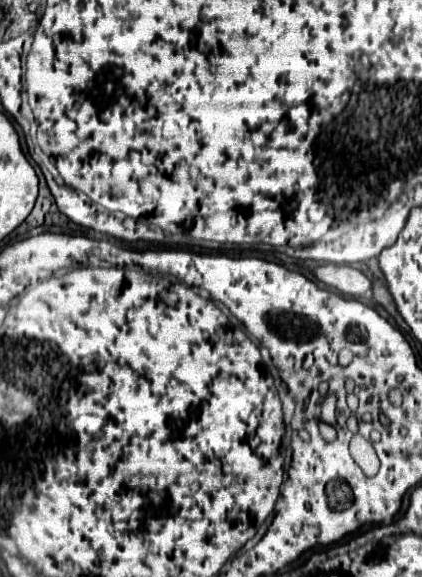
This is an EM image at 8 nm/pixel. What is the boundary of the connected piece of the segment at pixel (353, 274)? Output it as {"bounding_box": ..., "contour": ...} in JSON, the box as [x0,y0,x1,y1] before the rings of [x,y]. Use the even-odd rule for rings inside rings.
{"bounding_box":[315,265,371,297],"contour":[[[321,265],[315,271],[315,277],[325,283],[327,287],[337,289],[343,295],[353,295],[353,297],[363,297],[371,293],[371,281],[355,267],[349,265]]]}

